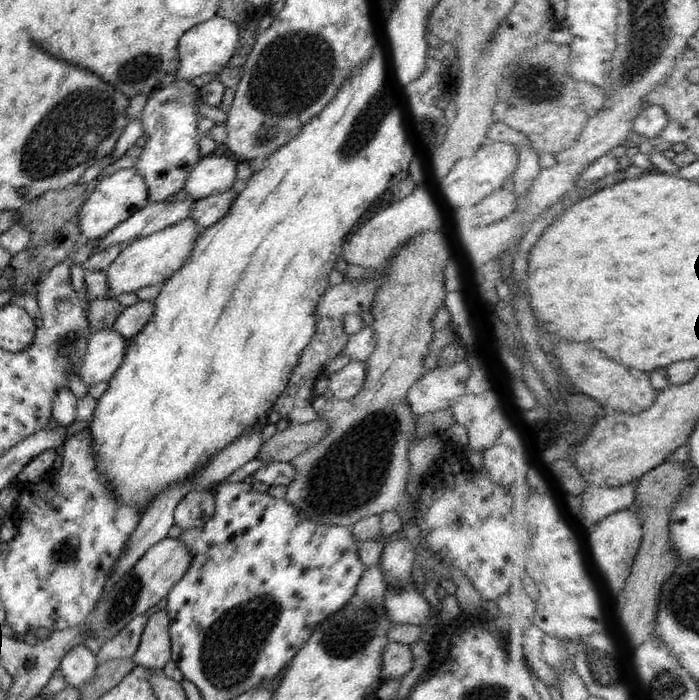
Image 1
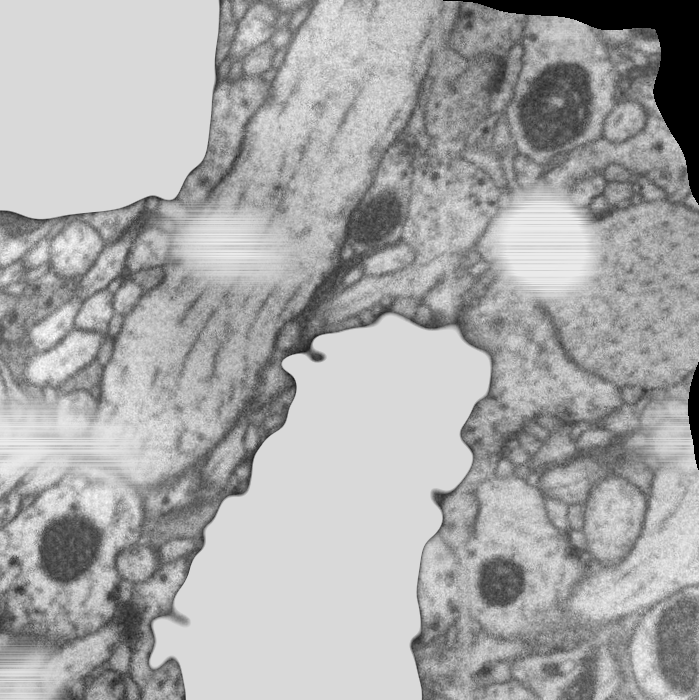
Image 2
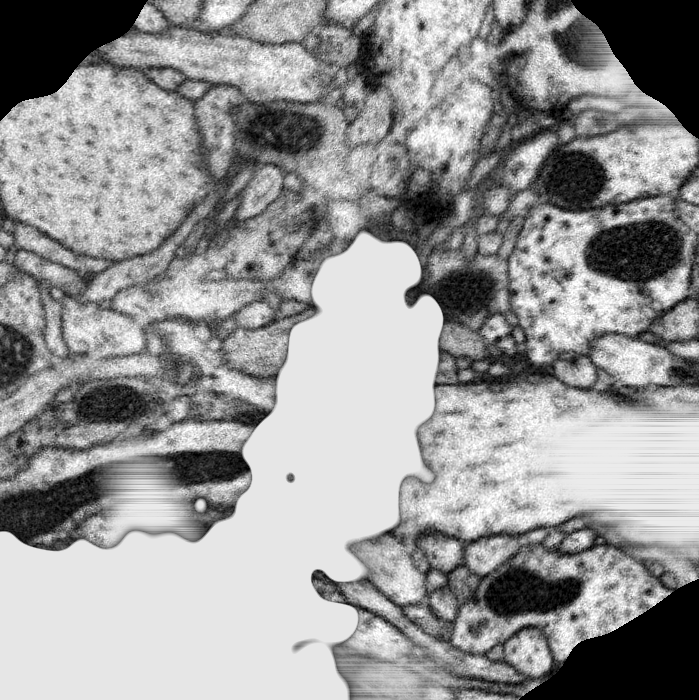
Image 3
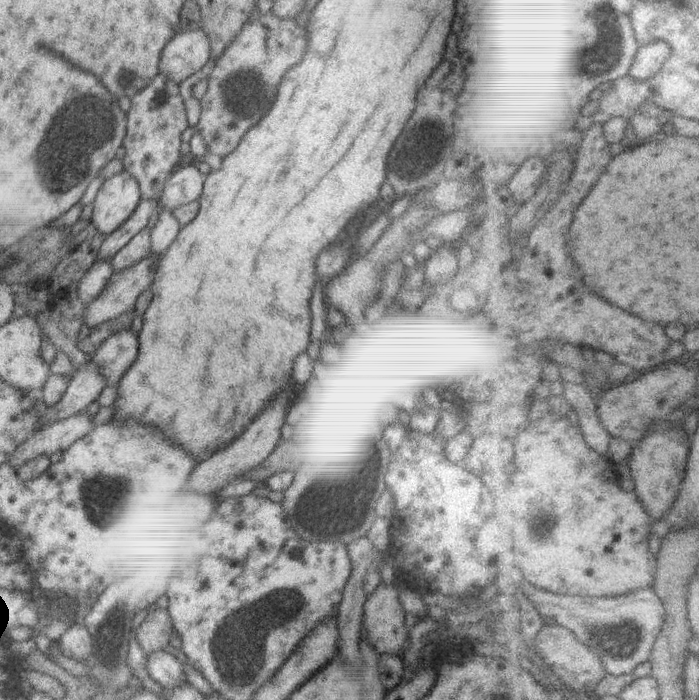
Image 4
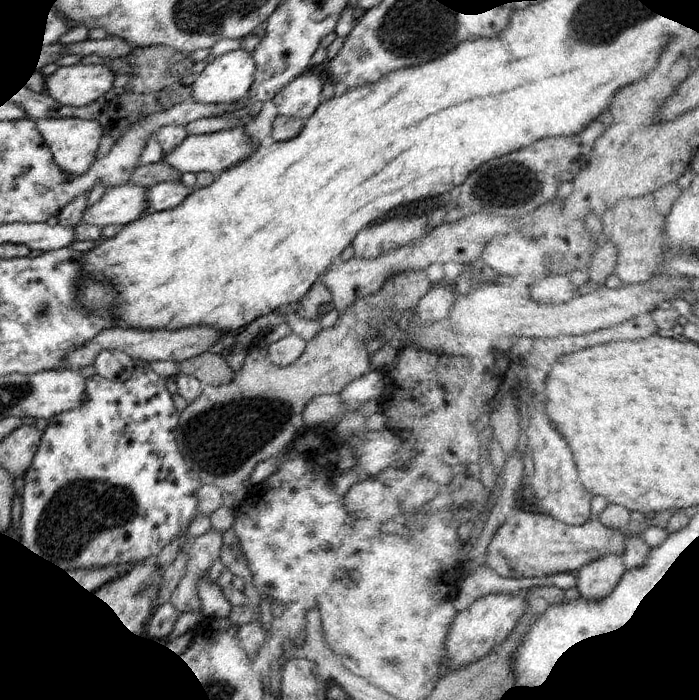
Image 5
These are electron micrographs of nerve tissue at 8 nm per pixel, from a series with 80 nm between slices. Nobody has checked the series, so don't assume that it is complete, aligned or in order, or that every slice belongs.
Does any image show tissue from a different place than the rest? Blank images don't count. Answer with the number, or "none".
none

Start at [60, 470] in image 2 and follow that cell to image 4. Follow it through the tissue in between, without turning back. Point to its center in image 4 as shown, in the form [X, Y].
[59, 436]

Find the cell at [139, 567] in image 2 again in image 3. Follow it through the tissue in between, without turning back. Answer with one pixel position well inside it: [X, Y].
[576, 370]

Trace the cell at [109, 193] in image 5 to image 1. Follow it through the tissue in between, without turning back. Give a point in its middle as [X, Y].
[103, 355]

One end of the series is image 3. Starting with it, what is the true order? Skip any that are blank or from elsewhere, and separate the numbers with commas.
3, 1, 5, 4, 2

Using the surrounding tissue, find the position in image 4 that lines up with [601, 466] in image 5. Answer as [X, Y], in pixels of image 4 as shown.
[654, 305]

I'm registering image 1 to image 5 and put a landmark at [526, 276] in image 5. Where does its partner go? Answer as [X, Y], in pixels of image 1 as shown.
[470, 203]

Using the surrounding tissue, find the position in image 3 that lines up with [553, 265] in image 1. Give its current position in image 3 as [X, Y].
[136, 226]

